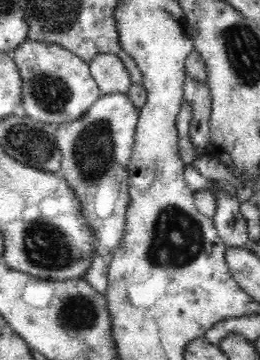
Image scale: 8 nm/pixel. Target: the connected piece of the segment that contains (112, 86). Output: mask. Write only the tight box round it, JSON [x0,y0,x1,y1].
[89,54,132,95]

